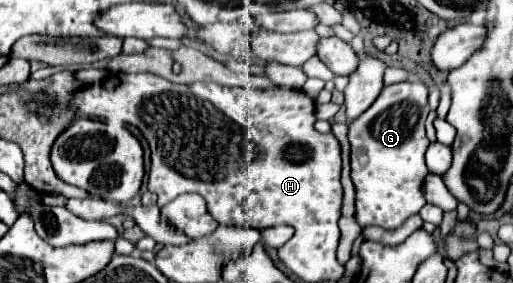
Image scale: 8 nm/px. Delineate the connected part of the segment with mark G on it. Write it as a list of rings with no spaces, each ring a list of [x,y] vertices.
[[[408,80],[386,86],[374,104],[348,124],[352,182],[356,186],[356,220],[360,226],[396,230],[426,204],[422,182],[428,174],[424,162],[430,144],[424,130],[428,112],[428,88],[420,80]]]

